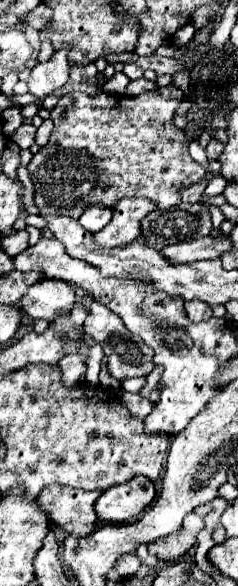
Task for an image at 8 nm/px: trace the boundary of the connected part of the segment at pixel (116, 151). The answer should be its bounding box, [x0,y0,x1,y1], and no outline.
[30,84,206,218]

